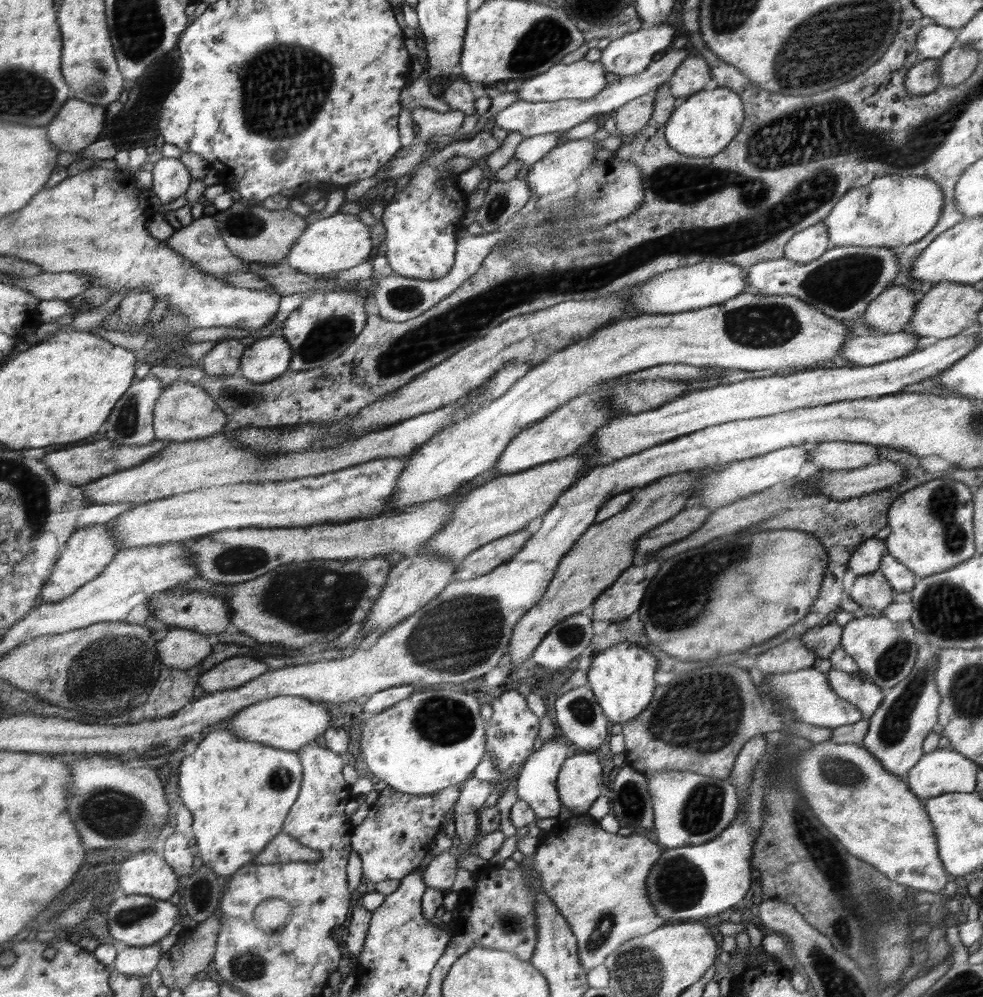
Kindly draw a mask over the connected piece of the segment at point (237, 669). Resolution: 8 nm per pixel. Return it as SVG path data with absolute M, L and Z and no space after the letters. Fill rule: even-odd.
M232 657L204 673L202 687L210 694L239 689L268 671L270 668L264 662L250 657Z

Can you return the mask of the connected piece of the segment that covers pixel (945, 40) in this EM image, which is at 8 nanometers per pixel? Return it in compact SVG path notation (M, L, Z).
M938 24L922 28L916 39L916 52L920 60L940 59L950 52L958 40L958 32Z

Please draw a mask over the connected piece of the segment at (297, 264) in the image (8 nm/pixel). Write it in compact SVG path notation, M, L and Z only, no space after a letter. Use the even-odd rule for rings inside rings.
M336 213L309 225L282 264L304 274L330 276L340 270L348 270L366 262L370 258L370 252L372 242L368 226L362 224L357 215Z

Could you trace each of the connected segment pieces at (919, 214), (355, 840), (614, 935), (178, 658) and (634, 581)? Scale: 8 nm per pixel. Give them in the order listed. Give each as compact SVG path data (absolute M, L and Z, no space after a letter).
M886 175L873 178L859 189L852 189L846 193L836 204L831 213L823 220L830 236L830 248L843 246L877 246L896 248L908 246L924 238L939 221L944 208L944 193L936 181L926 177Z
M390 785L379 792L377 801L368 807L369 813L356 827L351 838L351 849L362 859L363 876L370 882L399 881L423 866L430 858L430 844L440 831L444 814L460 796L461 786L448 786L438 793L404 794Z
M588 814L558 821L539 842L533 855L535 872L539 874L546 894L574 931L579 958L588 972L604 964L606 957L624 942L652 933L666 924L666 920L656 914L651 899L647 897L647 878L659 857L660 848L648 840L648 834L610 833Z
M175 627L159 642L161 659L168 667L191 669L214 652L215 639L184 627Z
M661 561L633 564L594 602L593 619L610 620L613 623L634 614L640 608L646 588L660 568Z

